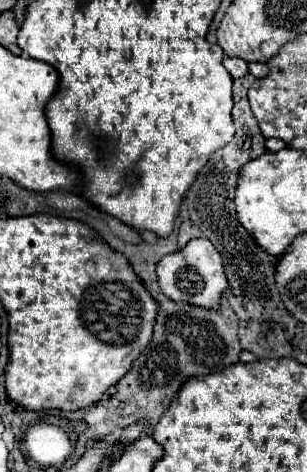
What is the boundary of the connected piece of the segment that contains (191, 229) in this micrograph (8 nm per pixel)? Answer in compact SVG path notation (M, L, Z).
M184 221L184 223L180 225L180 231L178 231L178 247L180 247L180 249L186 247L186 243L188 243L190 239L196 239L196 237L202 237L200 229L198 229L196 225L192 225L192 221Z

